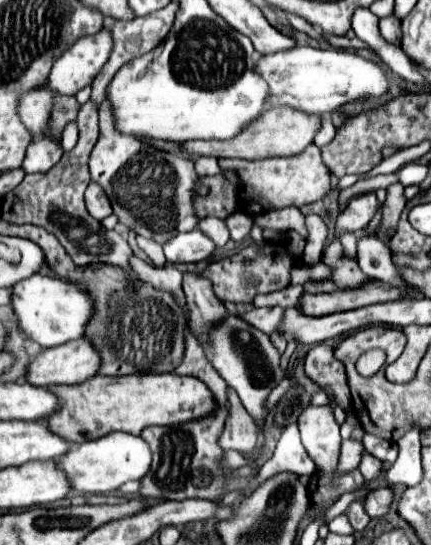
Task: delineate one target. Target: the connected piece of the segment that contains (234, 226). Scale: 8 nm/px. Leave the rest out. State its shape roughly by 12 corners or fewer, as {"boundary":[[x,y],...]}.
{"boundary":[[247,213],[227,217],[233,241],[241,241],[253,227],[253,217]]}

